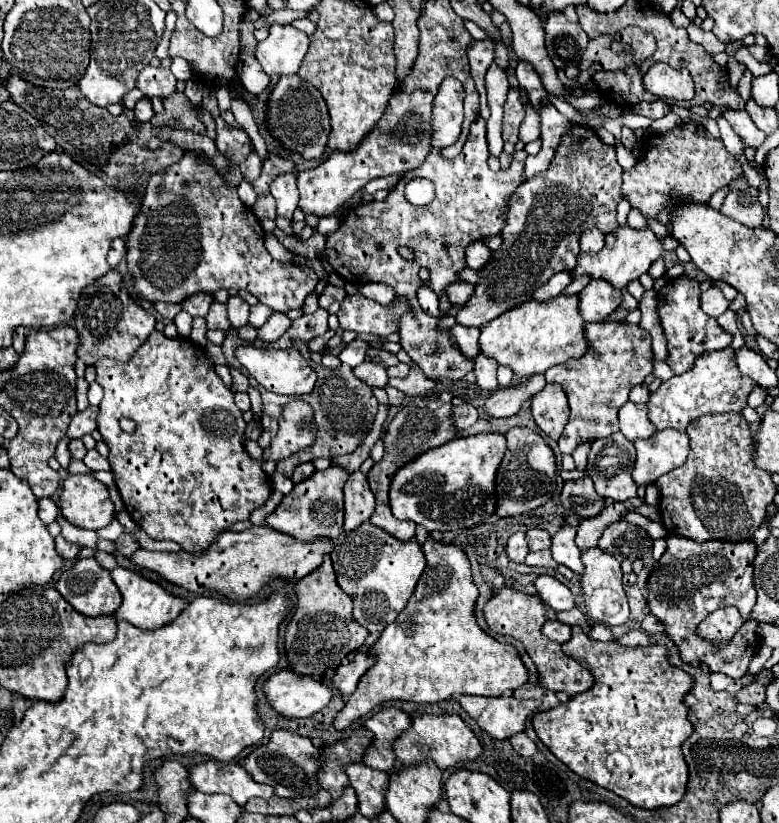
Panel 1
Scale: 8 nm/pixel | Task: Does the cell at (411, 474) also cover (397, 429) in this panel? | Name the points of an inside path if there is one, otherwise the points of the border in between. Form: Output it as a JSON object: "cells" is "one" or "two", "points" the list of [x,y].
{"cells":"two","points":[[389,491],[394,473],[397,473],[398,469],[403,468],[404,465],[409,464],[416,457],[422,456],[422,453],[427,453],[432,449]]}

